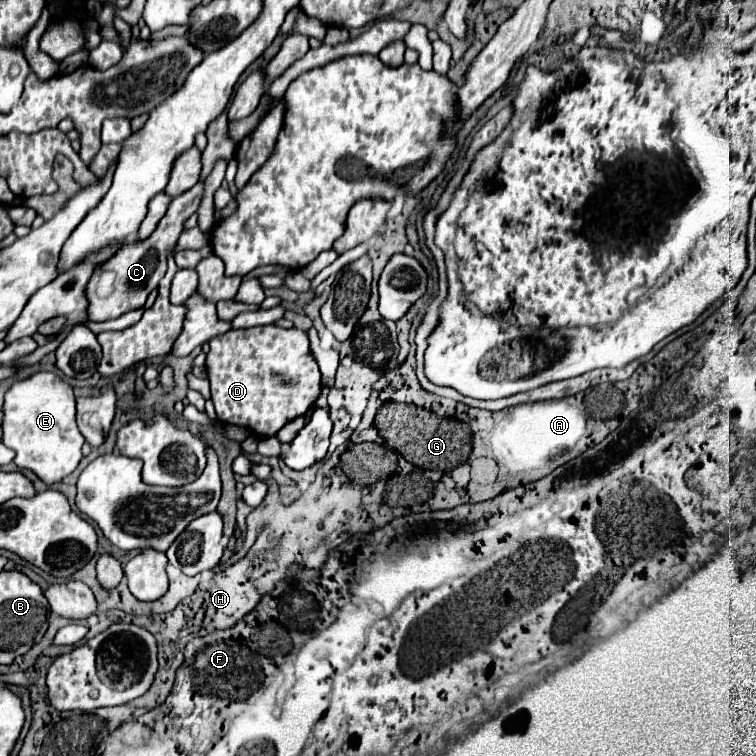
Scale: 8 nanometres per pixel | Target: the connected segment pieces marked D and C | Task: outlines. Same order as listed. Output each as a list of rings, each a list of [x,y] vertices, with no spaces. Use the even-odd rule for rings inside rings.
[[[275,325],[231,329],[209,341],[211,349],[205,359],[205,371],[211,383],[211,401],[217,419],[231,425],[247,427],[257,437],[275,437],[291,419],[305,415],[321,391],[321,373],[309,349],[307,333],[301,329],[281,329]]]
[[[197,183],[187,193],[175,197],[169,203],[167,213],[159,221],[159,225],[153,231],[153,235],[147,237],[147,241],[125,243],[125,247],[121,247],[119,253],[115,257],[111,257],[111,261],[103,263],[103,267],[99,267],[93,273],[93,277],[91,277],[89,285],[87,285],[87,299],[89,299],[87,315],[89,315],[89,319],[93,319],[93,321],[109,321],[109,319],[117,319],[123,313],[139,309],[139,307],[145,305],[149,293],[159,285],[161,277],[165,275],[165,271],[167,271],[167,253],[171,253],[175,249],[177,239],[179,239],[179,235],[183,231],[185,219],[191,217],[195,213],[195,209],[199,207],[201,193],[203,193],[203,183]],[[107,273],[113,273],[111,289],[107,285]]]

